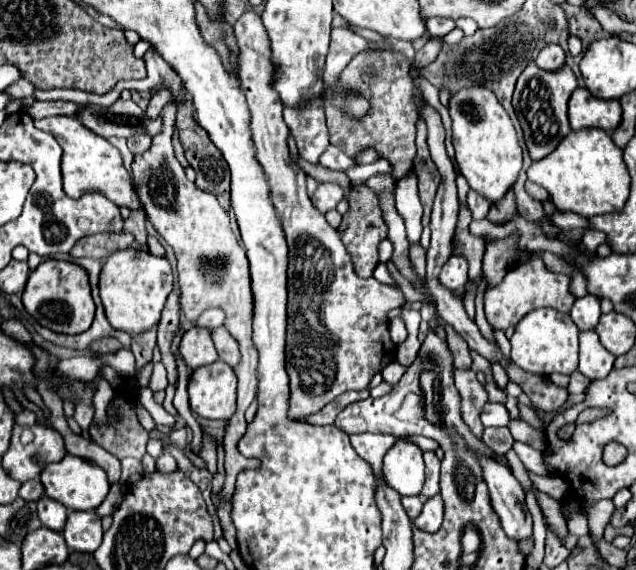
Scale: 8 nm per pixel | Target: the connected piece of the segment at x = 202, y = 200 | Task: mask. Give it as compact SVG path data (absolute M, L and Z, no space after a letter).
M169 102L163 110L163 130L153 136L151 148L143 154L137 154L133 160L133 176L137 184L139 198L143 202L145 214L151 220L153 228L161 234L161 238L175 250L177 258L177 276L181 284L181 310L187 320L195 320L207 308L221 308L225 312L225 328L241 346L241 364L237 366L237 412L225 426L225 484L219 494L213 494L211 500L215 506L221 502L229 502L235 478L243 468L257 469L261 465L259 459L243 458L237 450L237 442L245 434L245 410L255 400L257 394L257 350L251 340L251 322L253 322L253 292L251 292L251 276L249 262L245 250L237 244L237 238L229 226L229 214L221 208L217 198L205 190L199 190L193 182L187 180L183 166L177 162L173 154L171 134L175 124L177 106Z

